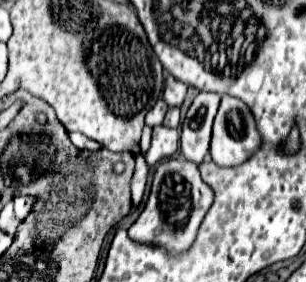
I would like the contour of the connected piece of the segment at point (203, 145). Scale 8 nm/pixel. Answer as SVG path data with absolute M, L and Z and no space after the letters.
M198 93L192 107L188 109L186 121L182 125L182 155L192 163L202 163L212 137L212 121L220 105L218 93Z

